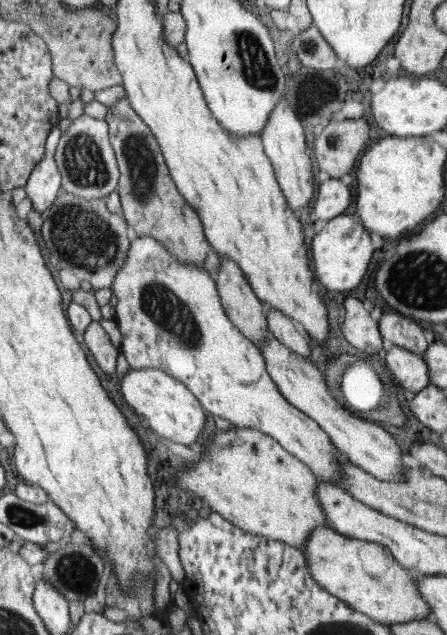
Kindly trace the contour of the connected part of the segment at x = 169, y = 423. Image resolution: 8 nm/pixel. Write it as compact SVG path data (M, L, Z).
M153 368L130 369L117 383L128 405L148 420L149 428L154 429L155 434L187 447L196 446L207 421L206 410L184 383Z

